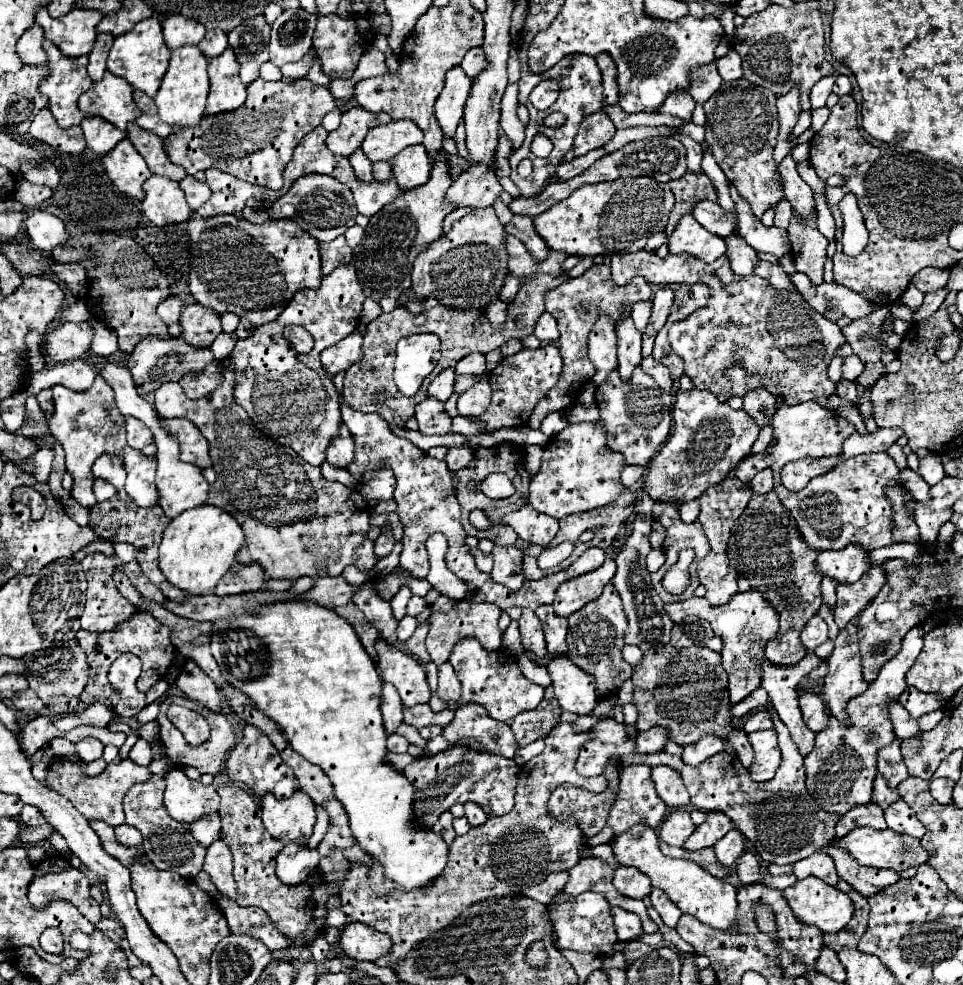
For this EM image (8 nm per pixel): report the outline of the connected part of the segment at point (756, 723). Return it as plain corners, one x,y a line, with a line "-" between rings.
758,711
758,713
754,713
748,721
746,721
746,725
744,725
744,729
746,729
746,733
750,733
750,731
758,731
758,729
770,729
772,727
772,717
770,717
770,711

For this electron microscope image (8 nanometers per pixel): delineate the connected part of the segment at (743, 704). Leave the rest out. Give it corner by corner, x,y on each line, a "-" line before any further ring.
758,687
758,689
756,689
754,693
750,693
746,699
742,699
742,701
736,703
736,705
732,705
732,707
730,707
730,713
732,713
732,717
742,717
742,715
746,715
746,713
752,711
752,709
764,707
768,701
770,701
770,697
766,695
766,691
762,691
762,687

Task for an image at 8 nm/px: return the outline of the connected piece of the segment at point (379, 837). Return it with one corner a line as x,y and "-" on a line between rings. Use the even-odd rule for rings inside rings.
286,601
266,605
256,613
214,621
210,647
224,679
244,691
260,711
282,727
296,753
324,769
334,785
336,799
348,813
354,839
372,859
382,865
384,875
406,891
426,887
438,879
448,863
448,843
436,835
434,829
418,825
414,819
416,789
400,771
384,761
388,749
386,729
380,715
382,681
376,663
370,655
366,655
354,627
350,627
350,623
334,611
326,611
326,607

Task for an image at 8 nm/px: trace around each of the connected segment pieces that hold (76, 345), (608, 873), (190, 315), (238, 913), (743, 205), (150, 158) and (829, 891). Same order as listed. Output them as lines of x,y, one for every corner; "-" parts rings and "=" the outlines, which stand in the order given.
62,323
58,329
46,335
46,353
50,359
64,363
72,359
80,359
90,351
90,343
94,337
94,327
84,323
=
584,857
584,859
580,859
580,863
576,867
572,867
568,871
568,875
570,877
568,877
568,883
564,887
564,891
568,891
568,895
580,895
580,893
586,893
586,891
602,893
610,905
618,905
622,909
636,913
642,919
644,933
656,933
656,923
650,921
650,917
646,913
646,905
638,899
624,897
612,885
614,869
608,863
594,859
594,857
=
200,303
184,307
180,325
182,325
182,337
194,347
210,347
212,341
222,333
220,313
=
220,897
220,907
226,915
226,921
232,933
256,935
270,951
286,949
290,945
290,941
274,927
270,917
262,909
254,909
254,907
242,909
240,905
236,905
226,897
=
744,197
738,199
734,209
738,217
738,235
742,235
758,253
772,253
776,257
790,253
786,231
760,225
750,209
750,203
=
130,123
128,139
136,147
136,151
146,159
152,173
164,175
172,181
182,181
186,177
186,171
168,159
168,153
164,151
164,139
162,137
158,137
150,131
144,131
136,123
=
806,877
802,881
796,881
792,887
786,887
782,893
784,893
788,905
792,907
794,915
800,921
804,921
808,925
814,925
814,927
818,927
824,933
836,933
836,931
840,931
842,927
846,927
846,923
854,915
854,903
852,903
852,899
846,893
838,891
836,887
824,883
818,877

